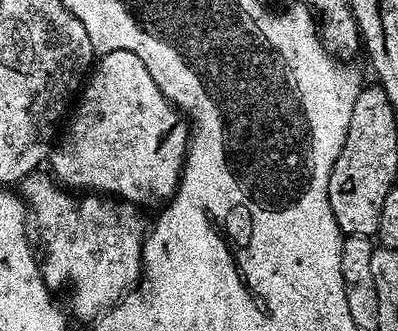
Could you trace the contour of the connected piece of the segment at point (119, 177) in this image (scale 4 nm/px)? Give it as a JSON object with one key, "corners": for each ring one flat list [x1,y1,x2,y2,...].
{"corners":[[110,51,95,62,90,76,83,82,82,88,71,106,70,116,67,118,58,140,52,146,50,173,61,185,72,191,91,191,97,195,107,195,122,201,129,201,131,205,137,207,145,207,144,205,160,207,172,200,173,195,176,194,176,188,180,186,180,172,183,171,188,156,189,136,189,122,182,116,181,110,168,101,166,95,162,95,162,91,158,91,158,83,154,83,154,79,150,79,150,71,146,71,146,63,142,63,142,59,138,59,138,55,134,55,134,51]]}

